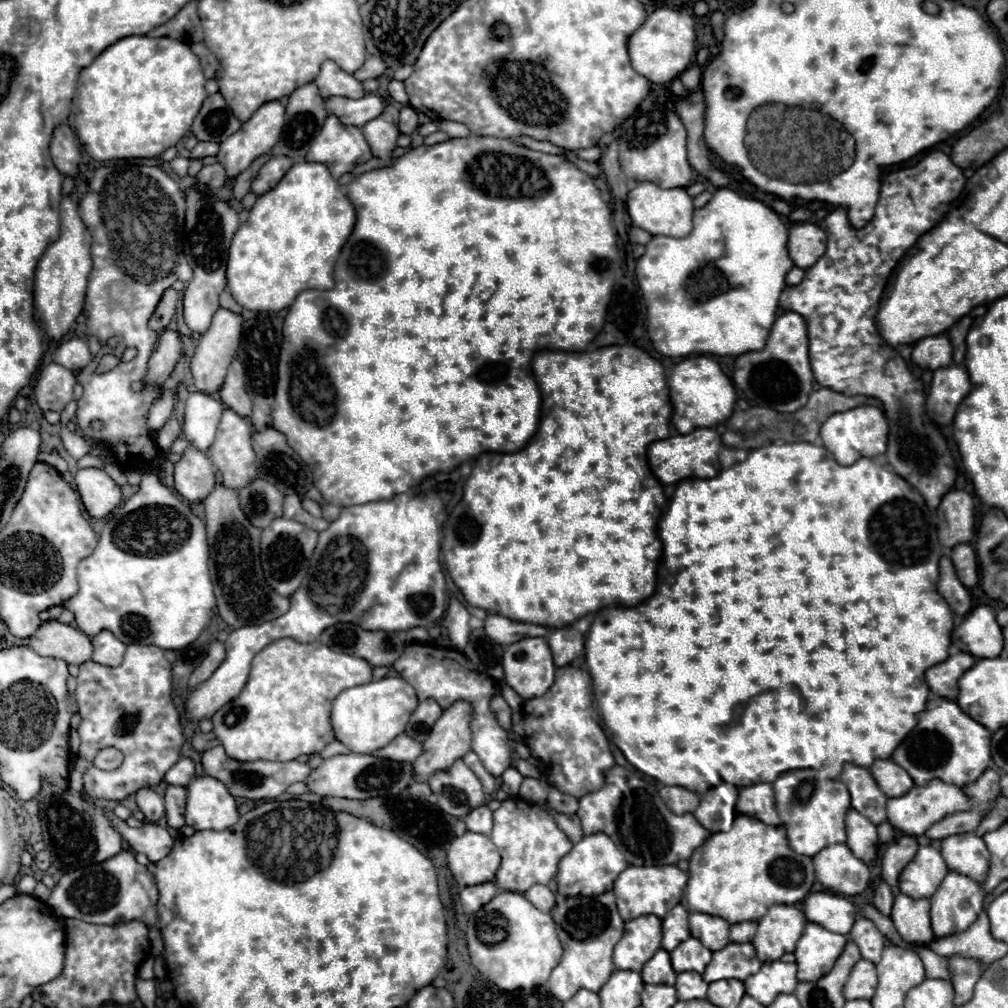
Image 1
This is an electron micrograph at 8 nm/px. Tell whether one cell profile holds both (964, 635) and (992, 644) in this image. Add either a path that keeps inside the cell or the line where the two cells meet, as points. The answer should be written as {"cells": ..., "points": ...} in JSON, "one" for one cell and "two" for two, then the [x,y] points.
{"cells":"one","points":[[987,636]]}

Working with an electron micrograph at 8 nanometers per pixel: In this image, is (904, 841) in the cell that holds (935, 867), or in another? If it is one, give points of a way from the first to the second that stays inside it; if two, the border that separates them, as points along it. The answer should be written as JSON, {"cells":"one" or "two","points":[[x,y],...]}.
{"cells":"two","points":[[901,892],[899,886],[900,875],[904,871],[904,867],[916,856],[919,846]]}

